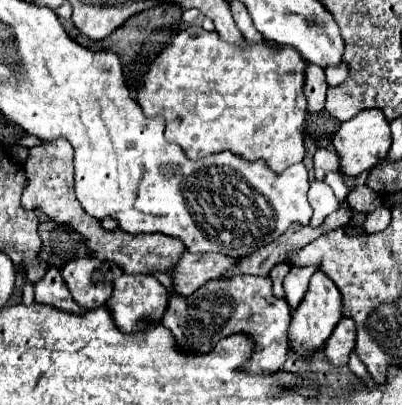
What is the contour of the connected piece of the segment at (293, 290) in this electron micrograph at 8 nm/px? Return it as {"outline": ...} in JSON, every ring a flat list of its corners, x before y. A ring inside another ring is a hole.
{"outline":[[292,267,288,277,284,279,284,293,286,293,286,301,292,309,296,309,302,299,306,297,306,291,308,291,308,283,310,283,310,277,314,275,314,267]]}

